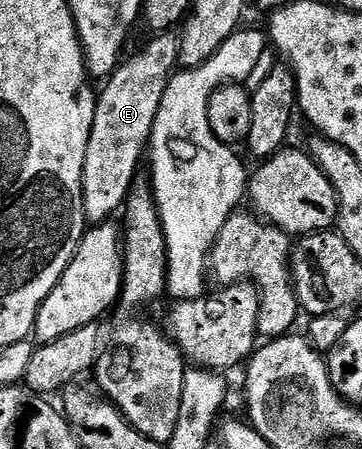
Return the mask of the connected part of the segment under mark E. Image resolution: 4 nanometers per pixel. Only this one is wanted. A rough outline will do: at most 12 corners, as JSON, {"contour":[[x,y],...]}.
{"contour":[[160,33],[98,94],[85,151],[92,226],[124,208],[180,38]]}

